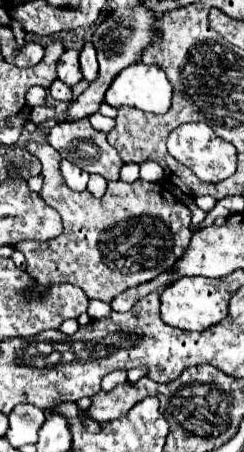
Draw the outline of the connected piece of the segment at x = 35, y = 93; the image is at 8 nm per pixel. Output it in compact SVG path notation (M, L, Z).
M31 86L29 94L25 96L27 106L33 108L33 106L41 106L41 104L45 104L45 96L47 96L47 90L45 90L43 86Z

